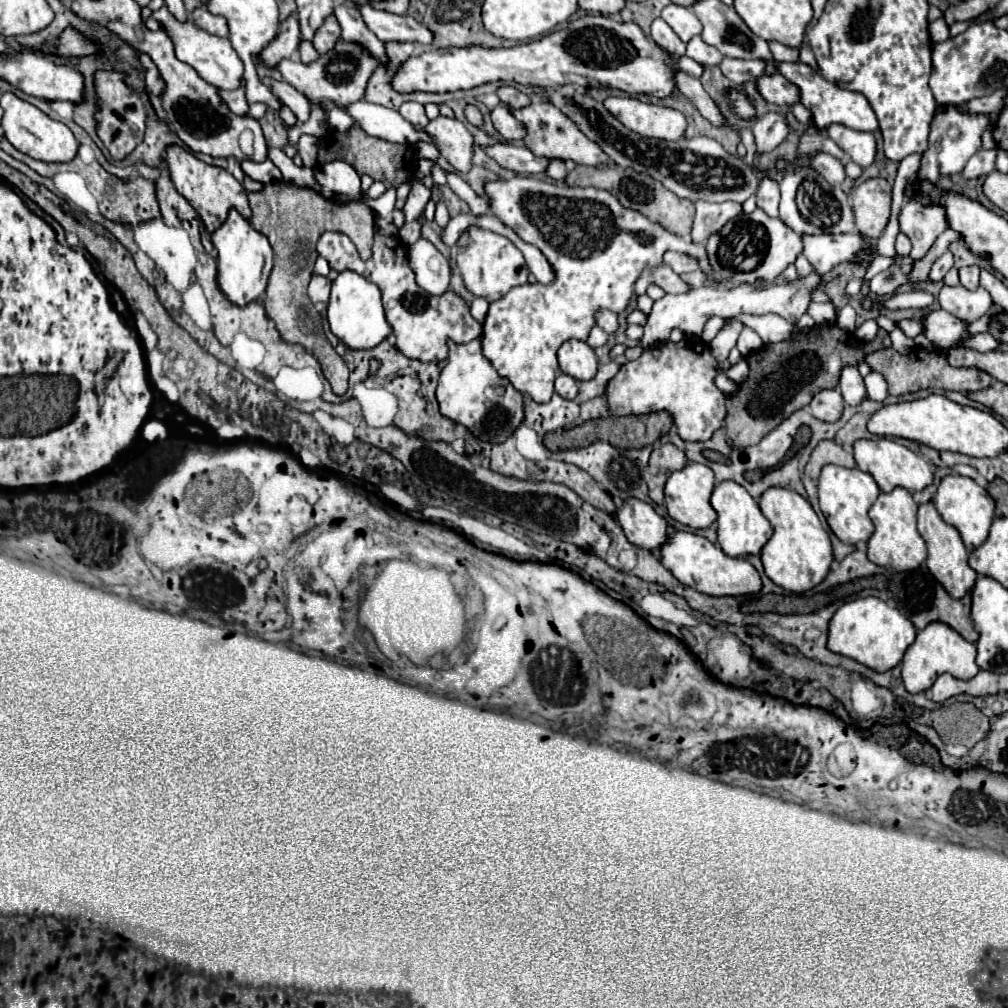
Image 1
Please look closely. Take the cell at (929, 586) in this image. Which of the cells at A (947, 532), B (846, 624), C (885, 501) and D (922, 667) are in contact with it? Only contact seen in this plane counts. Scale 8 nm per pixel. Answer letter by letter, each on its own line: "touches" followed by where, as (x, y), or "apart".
A: touches (943, 585)
B: touches (905, 617)
C: touches (911, 570)
D: touches (949, 627)

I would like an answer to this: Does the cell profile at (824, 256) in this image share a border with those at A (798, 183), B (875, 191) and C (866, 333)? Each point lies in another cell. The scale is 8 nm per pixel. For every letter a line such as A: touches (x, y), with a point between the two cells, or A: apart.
A: touches (828, 233)
B: touches (862, 235)
C: apart

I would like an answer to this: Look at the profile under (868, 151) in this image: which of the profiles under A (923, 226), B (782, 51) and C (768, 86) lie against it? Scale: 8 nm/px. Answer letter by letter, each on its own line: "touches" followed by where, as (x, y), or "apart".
A: apart
B: apart
C: apart

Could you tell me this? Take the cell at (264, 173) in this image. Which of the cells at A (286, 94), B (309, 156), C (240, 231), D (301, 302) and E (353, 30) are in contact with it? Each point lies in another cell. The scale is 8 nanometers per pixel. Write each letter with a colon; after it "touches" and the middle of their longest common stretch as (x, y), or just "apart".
A: apart
B: apart
C: apart
D: touches (272, 181)
E: apart

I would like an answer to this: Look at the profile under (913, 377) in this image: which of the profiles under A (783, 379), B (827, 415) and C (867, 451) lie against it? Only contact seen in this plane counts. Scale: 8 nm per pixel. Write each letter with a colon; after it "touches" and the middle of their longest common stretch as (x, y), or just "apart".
A: touches (872, 352)
B: apart
C: apart

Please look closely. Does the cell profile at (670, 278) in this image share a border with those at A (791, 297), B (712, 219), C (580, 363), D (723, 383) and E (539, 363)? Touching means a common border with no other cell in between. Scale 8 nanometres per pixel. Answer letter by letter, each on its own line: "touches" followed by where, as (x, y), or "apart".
A: touches (680, 293)
B: apart
C: apart
D: apart
E: touches (641, 276)

